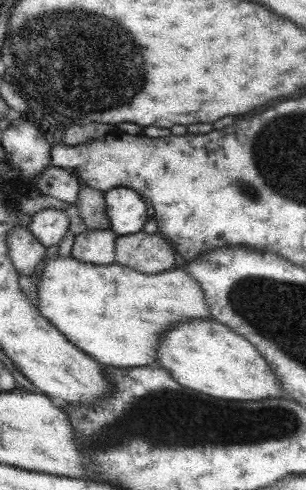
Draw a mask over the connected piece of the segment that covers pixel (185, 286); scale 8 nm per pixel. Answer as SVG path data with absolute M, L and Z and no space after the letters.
M51 251L43 259L42 272L33 277L38 287L39 313L82 353L101 366L135 368L153 366L157 354L157 339L174 323L182 319L211 319L204 295L198 283L183 269L173 267L158 274L142 274L113 262L109 265L81 263L71 256L61 257Z

